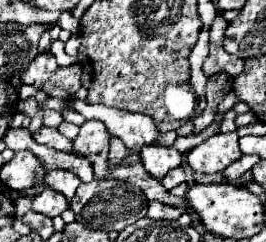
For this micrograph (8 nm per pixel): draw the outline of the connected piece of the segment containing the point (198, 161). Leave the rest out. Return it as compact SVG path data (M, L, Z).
M237 132L213 134L205 142L201 142L199 146L187 152L187 164L193 168L193 172L201 172L201 174L223 172L227 164L239 158L241 158L241 150L239 150Z

